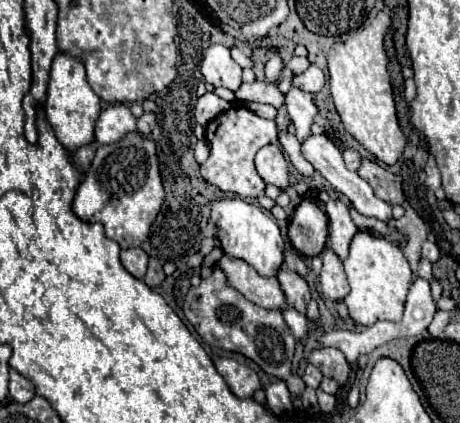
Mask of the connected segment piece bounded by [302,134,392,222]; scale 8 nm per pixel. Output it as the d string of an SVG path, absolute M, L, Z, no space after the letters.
M310 134L304 142L302 142L302 154L304 158L314 166L316 172L320 172L330 184L332 188L336 188L338 194L346 196L354 208L362 214L362 216L372 216L372 218L378 218L382 222L390 222L392 220L392 206L386 204L384 200L376 198L372 188L368 186L368 182L364 182L356 172L350 172L346 166L344 166L344 160L342 160L342 152L332 144L332 140L326 136L326 134L320 134L320 136L314 136Z

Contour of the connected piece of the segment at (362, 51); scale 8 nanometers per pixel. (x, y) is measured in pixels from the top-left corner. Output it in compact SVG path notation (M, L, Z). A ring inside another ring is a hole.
M384 9L378 12L370 26L342 34L328 52L330 94L342 118L344 130L352 134L370 154L374 154L380 162L388 166L396 164L406 144L406 138L396 118L388 58L384 52L384 34L391 24L390 11Z

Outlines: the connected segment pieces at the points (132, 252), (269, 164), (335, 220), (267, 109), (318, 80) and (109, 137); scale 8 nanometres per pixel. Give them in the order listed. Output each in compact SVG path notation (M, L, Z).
M128 248L128 250L122 250L120 254L120 260L122 260L122 266L136 278L144 278L146 274L146 268L148 268L148 254L142 250L142 248Z
M276 144L264 146L256 154L256 170L258 170L260 178L266 184L274 184L282 192L288 190L288 186L290 186L290 180L288 180L288 164L284 160L284 154L282 154L280 146L276 146Z
M328 200L324 204L324 210L330 218L330 228L328 228L328 248L336 250L336 254L344 260L348 256L348 244L358 232L354 226L348 206L342 200Z
M242 102L242 106L246 106L250 112L262 116L262 118L276 118L276 108L268 106L268 104L258 104L258 102Z
M310 66L304 74L294 74L292 76L292 86L302 88L304 92L316 94L324 86L324 74L322 74L322 70L318 66Z
M110 104L96 120L94 134L98 144L112 144L132 130L136 130L136 116L130 108L124 104Z

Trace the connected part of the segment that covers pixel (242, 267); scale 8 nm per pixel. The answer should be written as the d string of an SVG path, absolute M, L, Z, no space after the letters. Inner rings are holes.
M222 254L222 258L216 262L216 268L220 268L226 274L228 286L238 290L250 302L254 302L262 308L268 308L268 310L280 310L280 308L288 306L278 280L260 278L248 262Z

